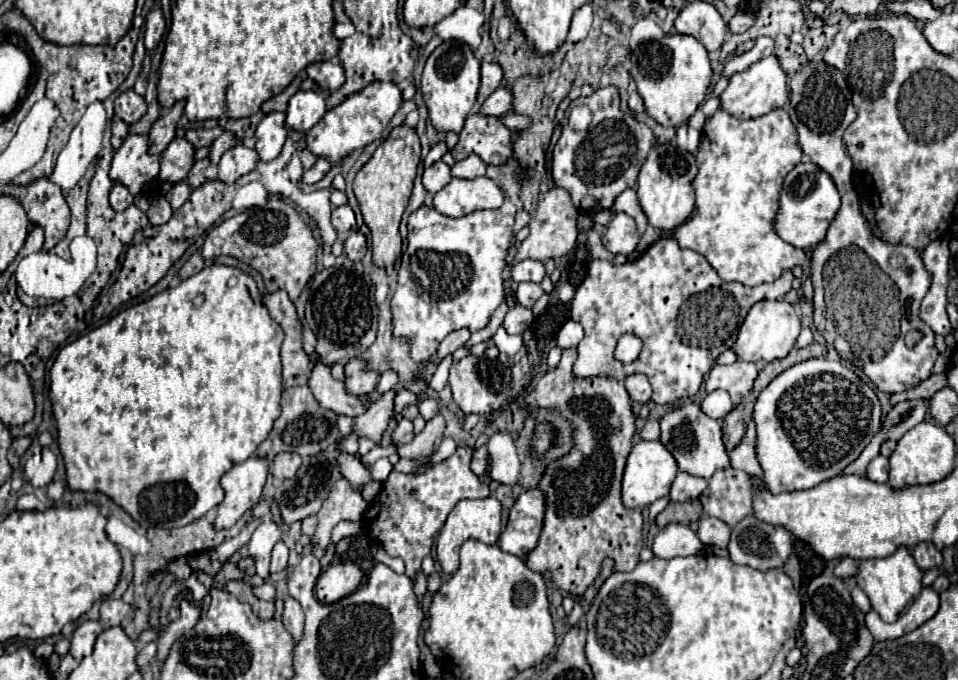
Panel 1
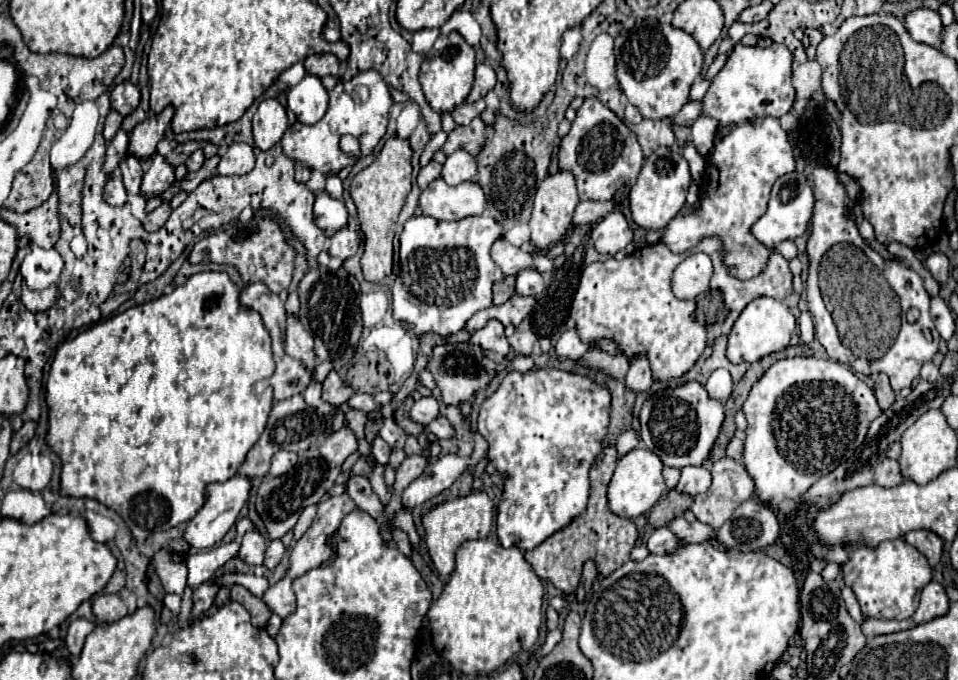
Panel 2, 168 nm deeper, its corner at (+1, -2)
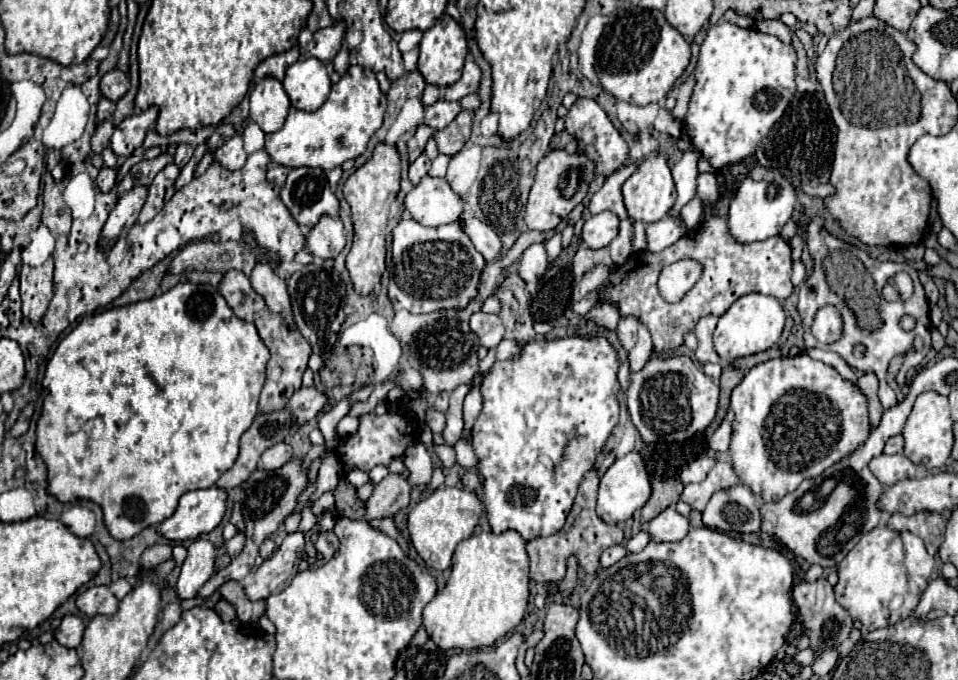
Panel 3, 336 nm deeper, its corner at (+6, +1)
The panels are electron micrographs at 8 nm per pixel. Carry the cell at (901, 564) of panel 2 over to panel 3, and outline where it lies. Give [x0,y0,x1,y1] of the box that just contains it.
[833,526,935,630]

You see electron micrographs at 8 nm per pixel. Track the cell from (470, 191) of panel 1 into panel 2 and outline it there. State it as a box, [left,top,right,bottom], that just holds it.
[420,177,488,221]

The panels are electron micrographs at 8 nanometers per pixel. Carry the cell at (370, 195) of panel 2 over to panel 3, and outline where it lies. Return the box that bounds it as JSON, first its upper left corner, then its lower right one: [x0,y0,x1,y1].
[343,144,401,296]

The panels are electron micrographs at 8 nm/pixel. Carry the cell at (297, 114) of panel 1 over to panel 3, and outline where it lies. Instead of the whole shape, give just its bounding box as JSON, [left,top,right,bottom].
[283,58,331,110]

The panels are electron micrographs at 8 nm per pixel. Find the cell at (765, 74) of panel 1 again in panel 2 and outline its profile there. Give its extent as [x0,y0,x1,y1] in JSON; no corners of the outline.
[702,43,794,127]

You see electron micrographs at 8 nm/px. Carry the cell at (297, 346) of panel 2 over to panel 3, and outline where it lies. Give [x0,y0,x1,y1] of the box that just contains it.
[251,262,295,330]

